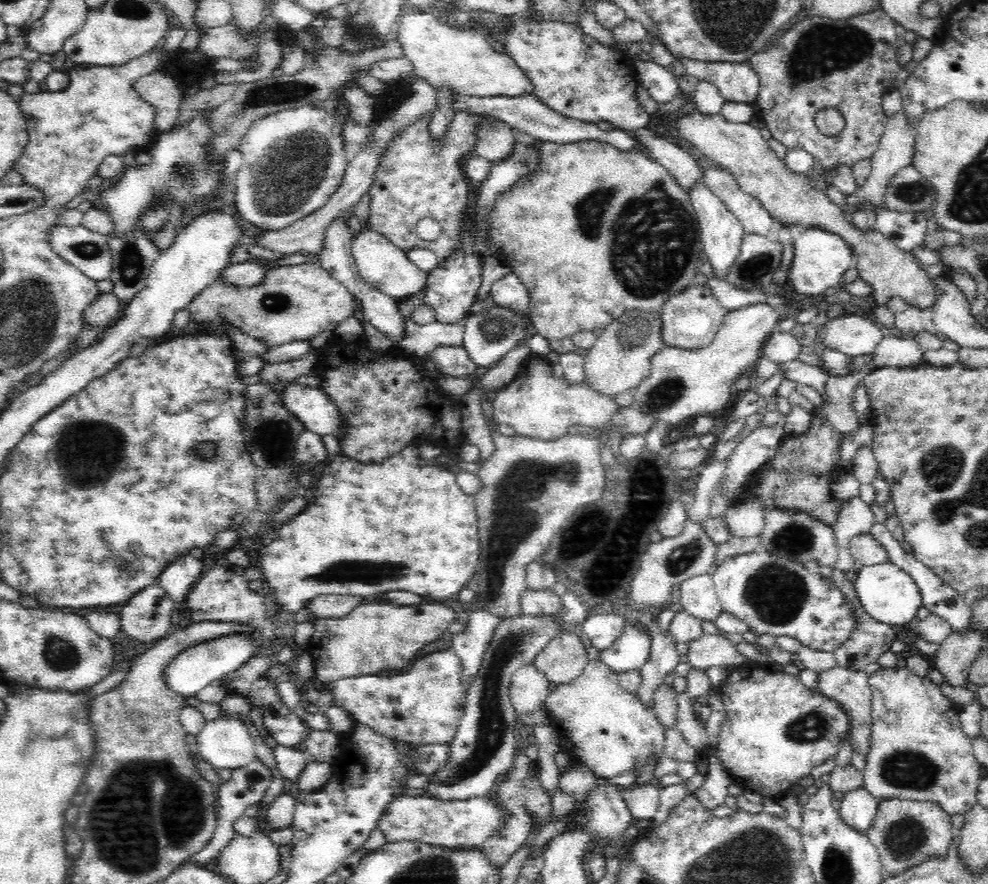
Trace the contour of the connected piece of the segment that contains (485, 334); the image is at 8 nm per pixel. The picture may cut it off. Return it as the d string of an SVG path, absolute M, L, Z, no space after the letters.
M494 305L481 313L471 313L464 319L465 331L462 349L468 351L470 359L478 367L492 367L508 352L512 352L522 340L526 340L526 328L531 315L518 315L510 309Z

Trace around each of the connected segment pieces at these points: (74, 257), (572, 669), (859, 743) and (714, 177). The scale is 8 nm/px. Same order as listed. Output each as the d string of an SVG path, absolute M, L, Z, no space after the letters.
M56 225L47 236L51 249L88 278L110 279L113 269L109 235L96 234L82 225Z
M574 633L556 636L537 654L536 669L557 685L576 680L591 662L580 637Z
M836 665L834 668L818 673L818 691L824 693L826 697L832 698L848 713L850 717L850 741L854 752L859 752L862 756L868 756L870 750L870 734L872 734L871 702L873 692L871 691L867 674L864 671L854 671L852 669Z
M713 166L713 169L705 167L703 173L703 182L708 187L710 192L713 192L725 205L726 208L742 223L742 228L746 231L746 234L759 234L760 236L766 236L774 224L774 220L770 217L770 213L762 207L760 201L752 195L745 193L738 184L738 181L730 172L719 169Z

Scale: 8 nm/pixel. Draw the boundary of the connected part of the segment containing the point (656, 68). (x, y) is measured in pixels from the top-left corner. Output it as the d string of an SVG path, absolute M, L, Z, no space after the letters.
M637 58L634 59L634 64L636 79L657 103L670 102L682 93L677 77L661 65Z

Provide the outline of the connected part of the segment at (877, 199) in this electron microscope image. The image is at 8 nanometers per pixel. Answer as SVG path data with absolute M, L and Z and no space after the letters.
M903 109L893 117L887 117L886 130L884 130L882 140L878 144L878 150L874 150L874 154L870 156L872 162L870 176L868 176L859 191L863 201L873 204L879 210L884 208L886 186L890 186L894 174L898 173L902 168L913 164L916 138L916 129L909 126L908 117L903 112Z

